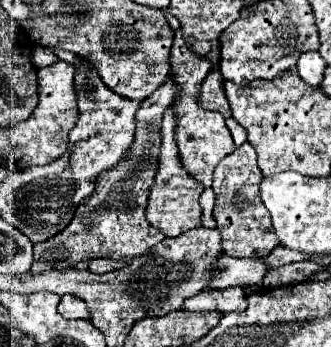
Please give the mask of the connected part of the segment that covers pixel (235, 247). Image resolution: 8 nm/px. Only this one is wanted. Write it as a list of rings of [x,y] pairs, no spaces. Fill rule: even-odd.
[[[244,142],[232,154],[228,154],[214,170],[214,184],[212,190],[216,194],[214,218],[218,230],[222,232],[222,250],[224,254],[236,258],[262,258],[274,246],[278,246],[276,234],[270,230],[270,214],[260,200],[260,182],[262,172],[256,164],[256,150]]]

